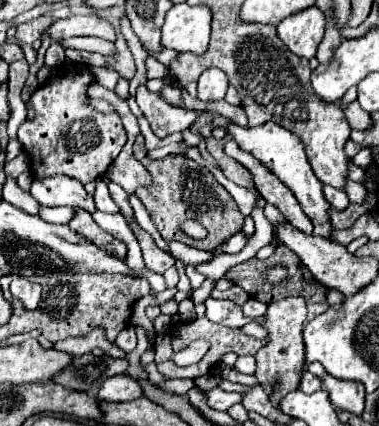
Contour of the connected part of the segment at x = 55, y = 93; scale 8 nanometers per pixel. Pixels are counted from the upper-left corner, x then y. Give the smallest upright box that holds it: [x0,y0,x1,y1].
[18,62,126,184]

